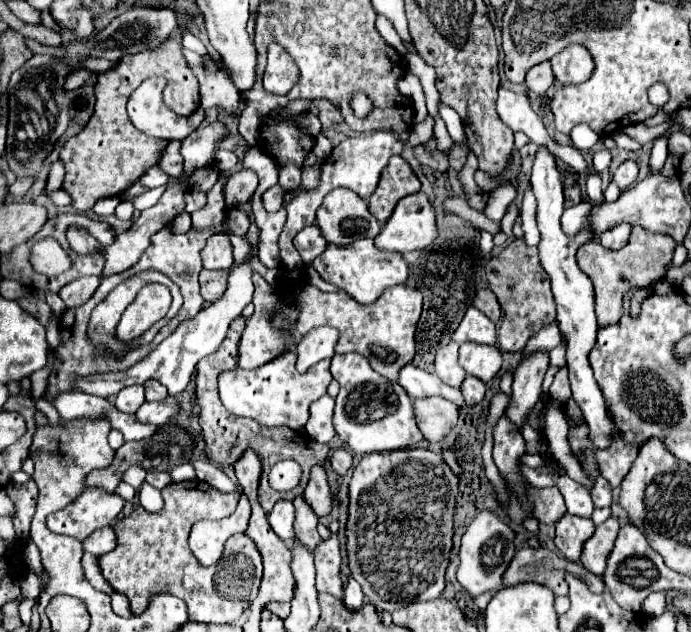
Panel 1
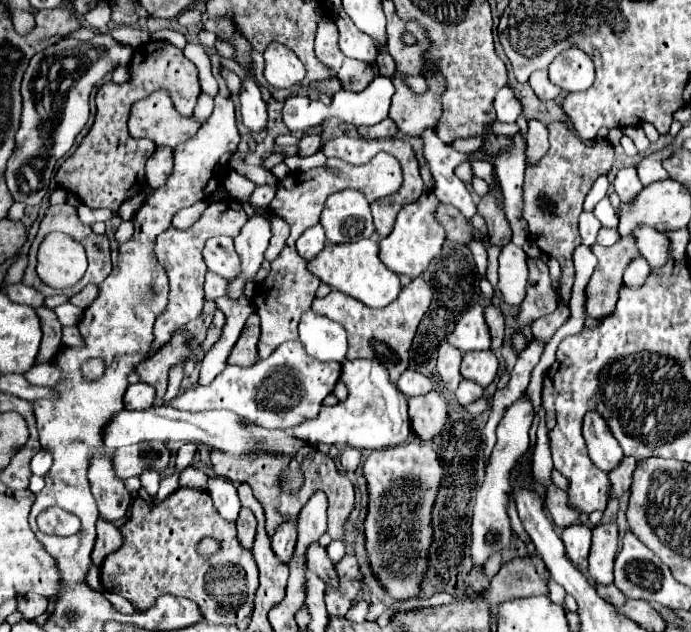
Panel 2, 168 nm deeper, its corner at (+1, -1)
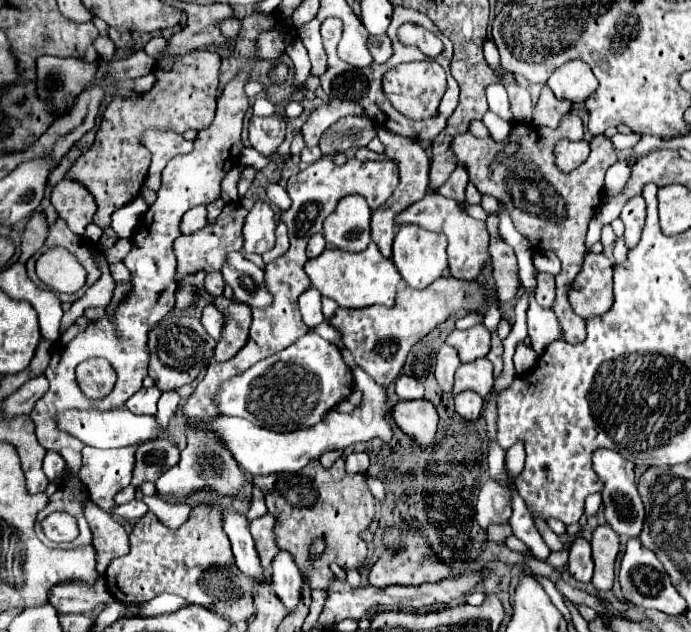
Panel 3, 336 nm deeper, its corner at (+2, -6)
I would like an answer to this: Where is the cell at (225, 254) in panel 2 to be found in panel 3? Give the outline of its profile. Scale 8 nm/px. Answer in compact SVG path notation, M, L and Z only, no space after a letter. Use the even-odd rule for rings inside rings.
M229 254L221 268L225 282L233 288L237 300L251 308L265 308L273 302L273 296L265 284L265 272L253 262L245 260L243 254Z

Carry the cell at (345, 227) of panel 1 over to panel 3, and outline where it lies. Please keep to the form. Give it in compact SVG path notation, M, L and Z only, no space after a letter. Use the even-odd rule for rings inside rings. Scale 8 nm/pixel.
M357 194L345 196L337 204L335 212L325 218L323 236L331 248L361 252L371 242L369 220L371 208L367 206L367 202Z

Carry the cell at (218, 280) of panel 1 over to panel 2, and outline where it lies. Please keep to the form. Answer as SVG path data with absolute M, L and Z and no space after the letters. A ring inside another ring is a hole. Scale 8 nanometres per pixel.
M208 271L208 273L206 273L206 281L204 281L204 293L206 293L206 299L216 301L218 297L226 295L226 285L228 285L226 279L222 279L222 277L218 277L216 273Z

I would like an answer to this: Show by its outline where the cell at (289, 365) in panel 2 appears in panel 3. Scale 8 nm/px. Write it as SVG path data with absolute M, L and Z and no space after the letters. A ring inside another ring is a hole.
M309 332L309 334L301 336L289 348L257 362L255 366L251 366L243 374L223 382L217 396L215 396L215 404L221 410L221 414L247 418L249 422L253 422L255 426L261 426L265 430L291 432L291 430L315 426L317 422L323 420L323 416L329 410L333 410L339 402L347 400L351 392L353 392L353 374L351 374L351 368L343 362L339 348L335 344L323 340L321 336Z

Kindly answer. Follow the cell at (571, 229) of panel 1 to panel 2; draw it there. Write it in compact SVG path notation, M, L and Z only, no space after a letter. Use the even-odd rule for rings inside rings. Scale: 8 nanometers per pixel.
M602 175L602 177L596 179L592 191L588 193L588 197L586 197L586 201L584 201L584 211L586 211L586 213L588 213L588 211L594 211L596 203L606 195L606 191L608 191L608 179Z

